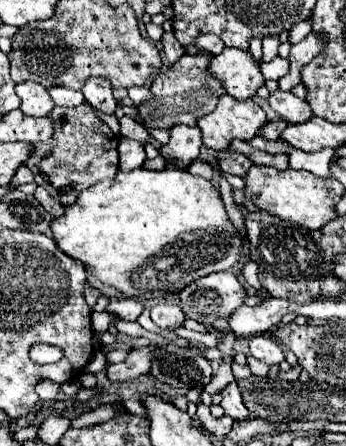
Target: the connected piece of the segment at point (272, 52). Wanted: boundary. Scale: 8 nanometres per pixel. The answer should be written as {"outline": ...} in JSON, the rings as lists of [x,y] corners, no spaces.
{"outline":[[[263,38],[263,62],[271,62],[277,56],[279,38]]]}

